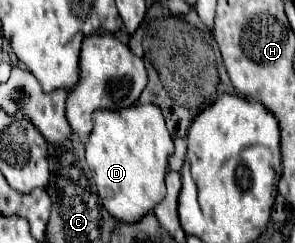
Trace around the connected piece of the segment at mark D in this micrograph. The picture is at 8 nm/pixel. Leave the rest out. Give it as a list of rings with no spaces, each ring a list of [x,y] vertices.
[[[133,104],[125,110],[97,110],[93,112],[93,130],[85,144],[85,160],[91,168],[99,196],[115,220],[139,220],[153,204],[165,196],[167,156],[173,152],[173,140],[165,128],[161,110],[153,104]]]

